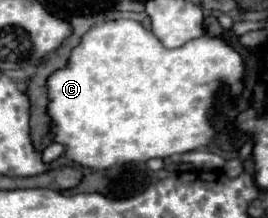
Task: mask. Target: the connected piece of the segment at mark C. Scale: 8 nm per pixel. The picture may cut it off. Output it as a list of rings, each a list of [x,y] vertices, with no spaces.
[[[115,19],[115,21],[107,21],[107,23],[101,23],[101,25],[93,25],[83,37],[81,37],[81,43],[77,47],[73,47],[67,63],[63,69],[57,69],[55,73],[51,73],[47,77],[47,115],[51,119],[51,135],[53,135],[53,141],[55,143],[61,143],[65,147],[65,157],[75,161],[77,165],[81,167],[89,167],[89,169],[95,169],[95,171],[103,171],[103,169],[109,169],[113,165],[125,165],[125,163],[139,163],[139,161],[149,161],[153,157],[171,157],[171,155],[181,155],[181,153],[187,153],[187,151],[193,151],[193,149],[199,149],[203,145],[207,145],[215,131],[211,127],[211,109],[215,107],[215,97],[217,97],[217,89],[227,85],[233,93],[239,93],[243,89],[243,71],[245,71],[245,65],[243,65],[243,59],[241,55],[231,47],[227,45],[223,39],[217,39],[217,37],[199,37],[199,39],[193,39],[189,41],[187,45],[183,47],[177,47],[177,49],[163,49],[163,45],[159,45],[159,39],[149,31],[145,29],[139,21],[133,21],[133,19]]]

